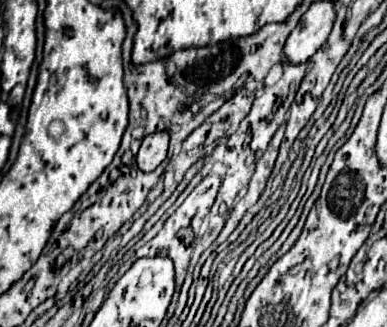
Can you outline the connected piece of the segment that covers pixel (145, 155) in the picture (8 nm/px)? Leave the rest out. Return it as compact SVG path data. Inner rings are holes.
M167 131L147 135L141 143L139 153L137 153L137 167L145 173L153 171L167 157L167 147L169 147L169 133Z

